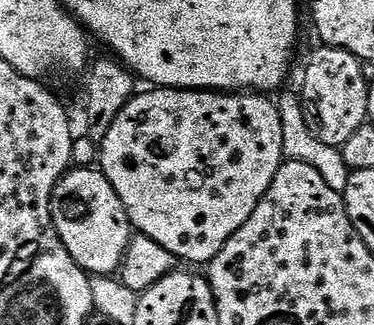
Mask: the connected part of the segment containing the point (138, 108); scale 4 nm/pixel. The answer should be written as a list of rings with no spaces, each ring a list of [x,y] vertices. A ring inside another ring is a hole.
[[[153,87],[148,91],[152,92],[141,91],[133,96],[128,101],[128,105],[118,114],[118,118],[114,118],[106,138],[99,145],[98,168],[110,182],[110,186],[114,186],[118,198],[122,198],[122,206],[126,210],[128,220],[139,235],[149,236],[151,240],[158,242],[158,246],[166,246],[166,250],[170,250],[170,254],[174,254],[177,261],[189,260],[192,264],[204,266],[220,253],[222,246],[226,246],[226,242],[235,232],[242,230],[242,226],[246,226],[250,214],[254,214],[260,199],[270,191],[270,182],[274,182],[274,174],[278,174],[281,163],[285,159],[282,118],[279,117],[277,101],[251,90],[217,92]]]

